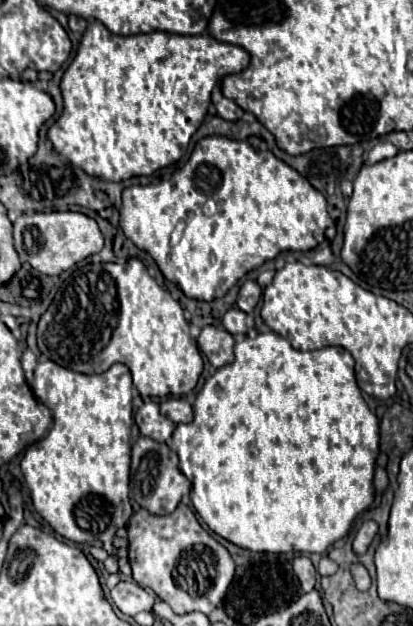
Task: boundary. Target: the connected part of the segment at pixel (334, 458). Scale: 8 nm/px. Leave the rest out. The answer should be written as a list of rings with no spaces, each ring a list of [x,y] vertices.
[[[273,331],[259,333],[257,337],[245,337],[235,345],[235,361],[217,369],[215,375],[205,381],[203,389],[197,395],[193,411],[195,419],[187,425],[177,425],[167,445],[177,453],[179,469],[191,481],[189,496],[195,505],[195,511],[211,531],[231,541],[233,545],[265,553],[325,553],[329,545],[347,535],[355,517],[373,503],[373,469],[379,453],[379,425],[377,417],[369,411],[365,399],[361,397],[361,389],[355,379],[355,361],[343,347],[297,351],[287,339]]]

